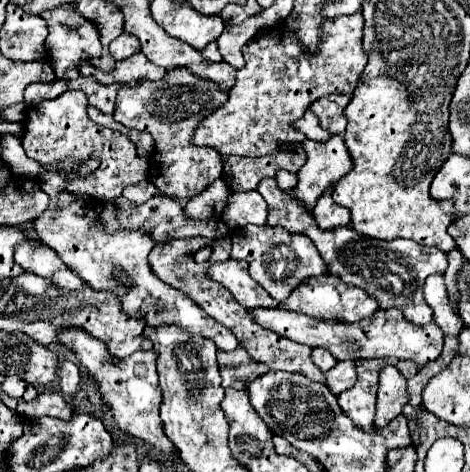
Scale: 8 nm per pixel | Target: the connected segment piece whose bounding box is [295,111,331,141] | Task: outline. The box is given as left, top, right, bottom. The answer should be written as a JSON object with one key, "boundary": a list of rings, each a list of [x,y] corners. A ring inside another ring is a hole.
{"boundary":[[[307,111],[307,113],[295,123],[295,127],[297,127],[299,131],[303,131],[303,133],[307,135],[307,139],[313,139],[313,141],[325,141],[325,139],[331,137],[325,129],[319,127],[319,121],[317,121],[317,117],[315,117],[311,111]]]}

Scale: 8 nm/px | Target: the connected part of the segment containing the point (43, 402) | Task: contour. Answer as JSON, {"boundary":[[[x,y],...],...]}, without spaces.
{"boundary":[[[47,389],[47,391],[39,393],[29,403],[23,401],[23,415],[27,415],[27,417],[49,415],[49,417],[57,417],[57,419],[69,419],[71,413],[73,413],[73,409],[65,403],[61,393],[53,391],[53,389]]]}

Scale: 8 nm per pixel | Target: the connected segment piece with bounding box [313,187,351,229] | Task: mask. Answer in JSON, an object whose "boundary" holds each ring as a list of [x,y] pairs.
{"boundary":[[[331,187],[319,197],[317,205],[313,207],[313,217],[321,229],[333,229],[339,225],[349,225],[349,209],[337,205],[331,199]]]}

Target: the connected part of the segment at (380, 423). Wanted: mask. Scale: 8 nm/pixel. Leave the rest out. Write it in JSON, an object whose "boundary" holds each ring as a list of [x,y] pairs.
{"boundary":[[[387,365],[379,373],[379,391],[377,391],[377,413],[375,427],[385,427],[393,417],[397,417],[407,403],[405,377],[397,371],[397,367]]]}

